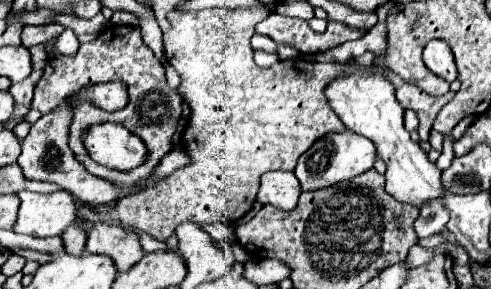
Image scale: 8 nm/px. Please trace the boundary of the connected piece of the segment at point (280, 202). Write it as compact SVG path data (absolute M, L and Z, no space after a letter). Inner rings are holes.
M267 172L261 176L257 194L259 204L271 204L279 210L293 210L301 194L299 180L293 172Z

